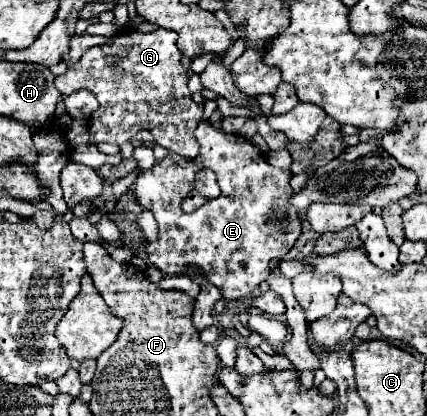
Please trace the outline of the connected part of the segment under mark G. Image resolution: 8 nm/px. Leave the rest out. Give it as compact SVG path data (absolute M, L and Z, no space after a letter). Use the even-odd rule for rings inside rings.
M156 28L154 32L148 34L124 30L112 42L84 52L80 64L70 66L66 74L56 76L54 84L62 94L72 94L80 88L92 90L96 94L100 108L90 116L92 142L110 142L120 146L128 142L138 130L146 128L154 134L156 142L166 150L184 154L188 158L196 156L198 148L194 130L202 120L202 104L196 104L192 100L192 94L186 86L188 74L186 68L180 64L182 54L176 48L176 38L178 38L176 32L164 28ZM114 62L118 62L116 72L110 70ZM162 102L178 102L178 104L162 104Z

